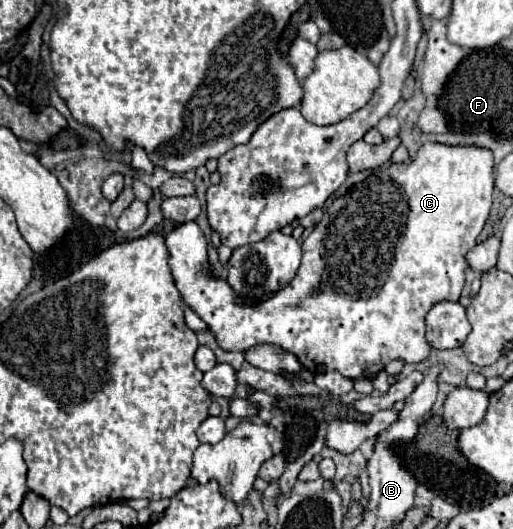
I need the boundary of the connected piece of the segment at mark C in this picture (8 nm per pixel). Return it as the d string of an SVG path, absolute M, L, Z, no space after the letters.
M425 143L415 161L381 167L335 199L321 223L303 241L303 259L293 281L263 301L241 301L225 279L211 273L207 241L195 221L169 231L165 243L169 249L169 267L183 303L207 323L209 333L213 333L221 349L243 353L257 345L273 345L285 353L293 353L311 373L339 371L353 381L373 379L393 359L417 363L429 355L425 315L439 301L459 301L465 285L465 257L477 245L477 237L491 211L491 201L491 151Z

